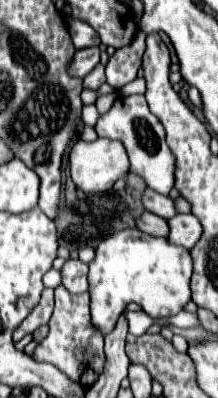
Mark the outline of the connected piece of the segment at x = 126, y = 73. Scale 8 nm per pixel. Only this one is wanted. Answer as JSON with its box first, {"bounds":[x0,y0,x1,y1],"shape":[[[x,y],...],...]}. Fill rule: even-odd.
{"bounds":[106,31,144,91],"shape":[[[138,31],[132,39],[130,45],[118,49],[106,65],[106,83],[114,87],[116,91],[122,89],[126,83],[134,81],[138,75],[138,69],[142,65],[142,55],[144,55],[144,33]]]}

